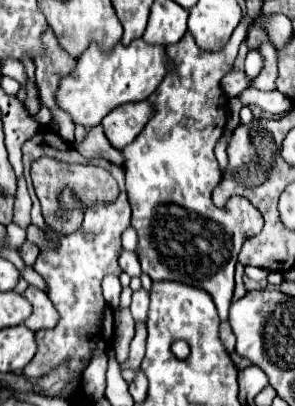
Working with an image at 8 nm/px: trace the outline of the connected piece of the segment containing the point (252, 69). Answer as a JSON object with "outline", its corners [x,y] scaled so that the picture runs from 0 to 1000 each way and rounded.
{"outline":[[[841,126],[841,140],[834,140],[834,185],[841,190],[868,190],[881,175],[888,175],[888,140],[875,126]]]}

